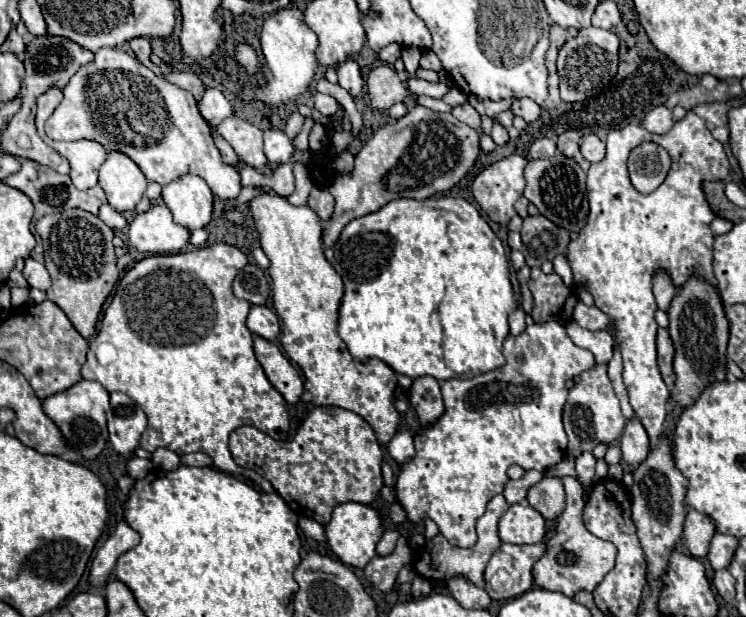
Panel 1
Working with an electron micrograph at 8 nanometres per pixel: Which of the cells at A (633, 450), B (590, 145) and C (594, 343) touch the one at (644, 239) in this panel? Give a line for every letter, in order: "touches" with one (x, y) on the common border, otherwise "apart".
A: touches (643, 428)
B: touches (603, 157)
C: touches (611, 338)

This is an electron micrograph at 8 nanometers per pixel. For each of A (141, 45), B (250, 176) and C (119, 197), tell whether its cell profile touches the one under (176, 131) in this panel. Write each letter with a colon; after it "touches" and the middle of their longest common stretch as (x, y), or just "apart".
A: touches (137, 59)
B: touches (240, 181)
C: touches (133, 162)

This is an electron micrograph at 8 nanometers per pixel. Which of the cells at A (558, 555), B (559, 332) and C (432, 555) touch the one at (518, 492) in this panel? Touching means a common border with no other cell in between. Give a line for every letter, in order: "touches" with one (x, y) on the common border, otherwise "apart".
A: apart
B: touches (535, 470)
C: touches (505, 499)

